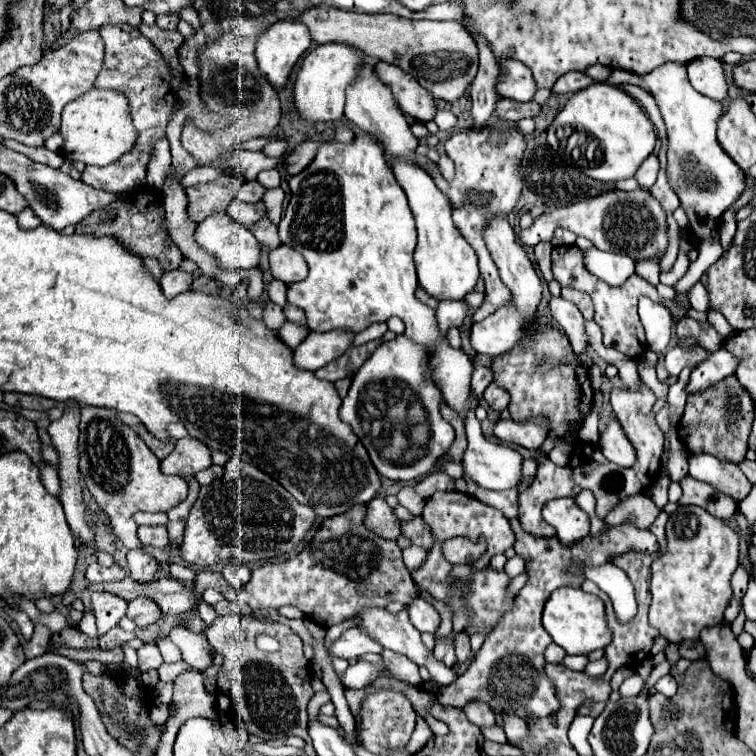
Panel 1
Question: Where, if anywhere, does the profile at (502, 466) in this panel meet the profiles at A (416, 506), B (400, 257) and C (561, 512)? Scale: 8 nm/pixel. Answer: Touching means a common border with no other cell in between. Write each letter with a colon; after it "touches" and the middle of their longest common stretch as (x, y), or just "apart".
A: apart
B: touches (469, 406)
C: apart

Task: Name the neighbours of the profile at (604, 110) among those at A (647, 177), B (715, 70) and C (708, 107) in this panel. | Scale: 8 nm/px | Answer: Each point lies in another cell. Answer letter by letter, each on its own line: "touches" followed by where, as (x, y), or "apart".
A: touches (642, 163)
B: apart
C: touches (612, 84)

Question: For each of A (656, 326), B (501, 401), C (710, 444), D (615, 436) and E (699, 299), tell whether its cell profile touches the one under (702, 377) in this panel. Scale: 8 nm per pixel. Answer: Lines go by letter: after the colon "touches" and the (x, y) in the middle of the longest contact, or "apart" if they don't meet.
A: apart
B: apart
C: touches (711, 383)
D: apart
E: apart

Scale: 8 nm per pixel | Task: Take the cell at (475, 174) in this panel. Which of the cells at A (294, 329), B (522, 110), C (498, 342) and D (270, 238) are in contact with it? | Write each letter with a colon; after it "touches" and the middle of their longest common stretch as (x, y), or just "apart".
A: apart
B: touches (507, 121)
C: touches (496, 268)
D: apart

